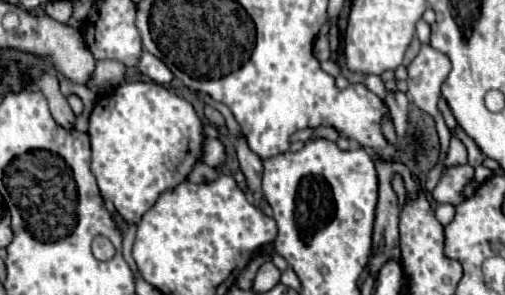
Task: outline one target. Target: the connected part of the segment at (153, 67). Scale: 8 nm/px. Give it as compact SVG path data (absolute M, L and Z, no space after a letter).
M143 50L143 54L141 54L141 58L139 58L137 68L141 70L141 74L149 76L149 78L151 78L153 82L157 82L157 84L169 84L169 82L171 82L171 72L169 72L169 68L167 68L161 60L157 60L157 56L153 56L153 54L145 52L145 50Z

